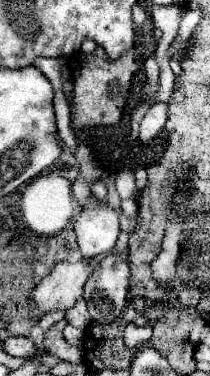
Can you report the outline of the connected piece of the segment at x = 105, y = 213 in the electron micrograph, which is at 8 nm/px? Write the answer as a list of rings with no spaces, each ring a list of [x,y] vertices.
[[[122,201],[120,211],[112,209],[106,203],[90,203],[74,219],[74,231],[78,237],[78,247],[82,259],[102,257],[112,253],[120,233],[120,213],[130,215],[134,211],[132,201]]]

